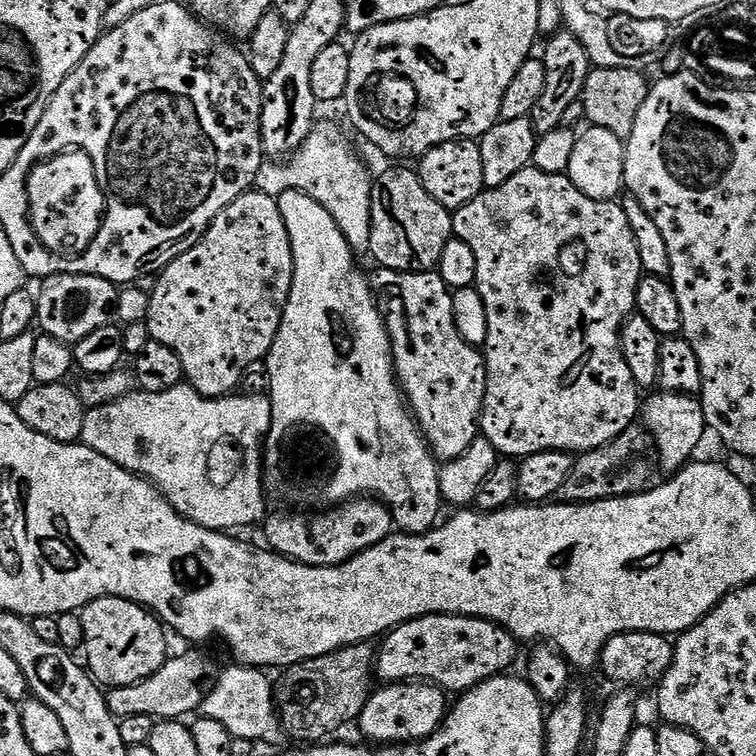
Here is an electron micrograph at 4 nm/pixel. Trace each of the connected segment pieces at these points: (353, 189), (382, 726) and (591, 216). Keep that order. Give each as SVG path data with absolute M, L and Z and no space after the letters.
M313 130L308 141L287 161L288 164L276 176L277 193L295 190L304 192L314 202L321 204L334 218L338 230L346 238L353 253L368 252L370 226L372 225L373 177L368 177L368 168L343 144L328 132Z
M396 682L384 686L381 692L373 691L358 721L361 734L373 740L376 746L408 746L413 742L423 742L436 733L436 729L444 723L445 697L412 696L412 688L411 683Z
M531 166L521 170L518 176L510 178L510 182L506 182L497 188L483 191L479 196L474 197L472 201L466 206L462 206L454 213L452 218L452 234L457 240L461 240L470 248L476 259L476 281L474 287L480 293L482 302L484 303L484 310L486 322L488 323L488 333L485 334L485 342L482 345L482 367L484 370L484 409L480 411L480 432L483 439L488 441L490 447L496 451L501 457L516 458L512 456L520 456L519 458L527 458L530 456L537 456L539 452L561 452L563 454L583 454L592 451L598 451L599 448L606 447L613 440L625 435L629 431L628 420L637 419L638 413L641 411L641 401L636 401L638 390L632 381L628 367L624 362L624 356L620 352L620 330L624 327L625 320L633 315L634 309L637 307L636 294L642 287L642 269L640 266L640 251L636 246L636 240L632 237L632 227L628 224L628 219L624 216L624 209L620 206L613 206L608 202L597 202L581 195L579 191L566 178L546 178L544 173L538 171Z

